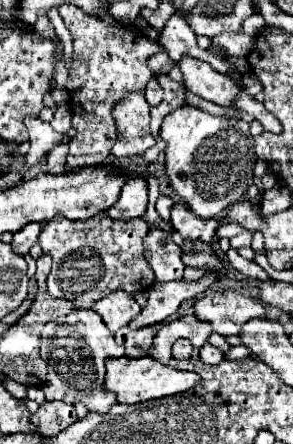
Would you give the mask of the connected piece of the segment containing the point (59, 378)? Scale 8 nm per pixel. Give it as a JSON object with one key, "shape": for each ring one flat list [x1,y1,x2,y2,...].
{"shape":[[71,310,69,316,59,316,45,324,41,334,41,358,47,362,47,382,43,392,47,400,63,400,65,404,83,402,89,410,99,414,107,412,115,404,115,394,105,390,105,358,123,356,123,346,115,342,115,336,103,324,101,316,93,310]]}

